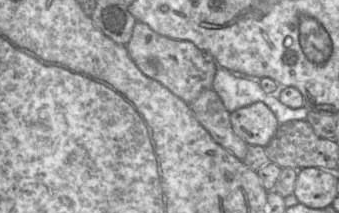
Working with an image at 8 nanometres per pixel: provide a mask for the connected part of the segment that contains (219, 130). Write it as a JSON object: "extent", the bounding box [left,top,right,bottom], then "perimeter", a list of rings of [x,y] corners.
{"extent":[189,88,249,160],"perimeter":[[[213,88],[204,90],[189,104],[197,120],[216,143],[240,160],[246,157],[249,145],[235,134],[230,112]]]}

